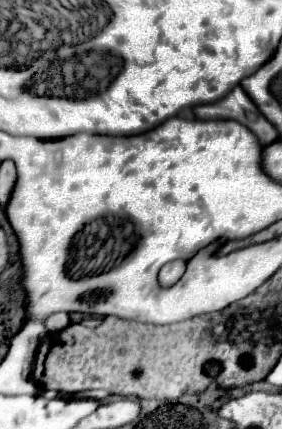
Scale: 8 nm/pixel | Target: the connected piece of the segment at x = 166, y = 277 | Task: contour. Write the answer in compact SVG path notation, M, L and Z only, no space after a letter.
M181 260L165 264L161 268L161 272L159 272L159 284L161 284L161 288L173 286L183 276L183 272L185 272L185 262L181 262Z

